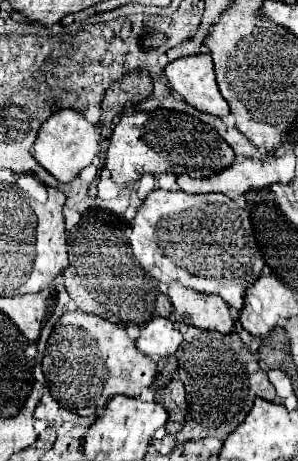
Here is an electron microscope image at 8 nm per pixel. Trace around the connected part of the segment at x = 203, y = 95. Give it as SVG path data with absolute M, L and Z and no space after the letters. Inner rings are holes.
M191 55L171 61L165 67L165 77L169 89L197 111L215 117L229 115L229 105L217 89L211 55Z

